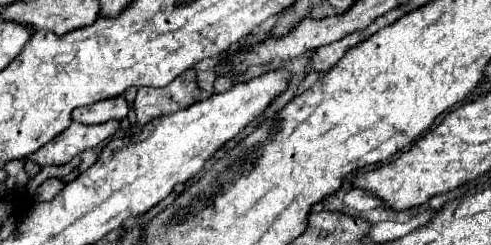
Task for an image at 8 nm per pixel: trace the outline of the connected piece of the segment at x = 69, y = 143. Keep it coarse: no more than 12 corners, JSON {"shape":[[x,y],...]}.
{"shape":[[118,121],[72,123],[30,159],[64,165],[118,131]]}

